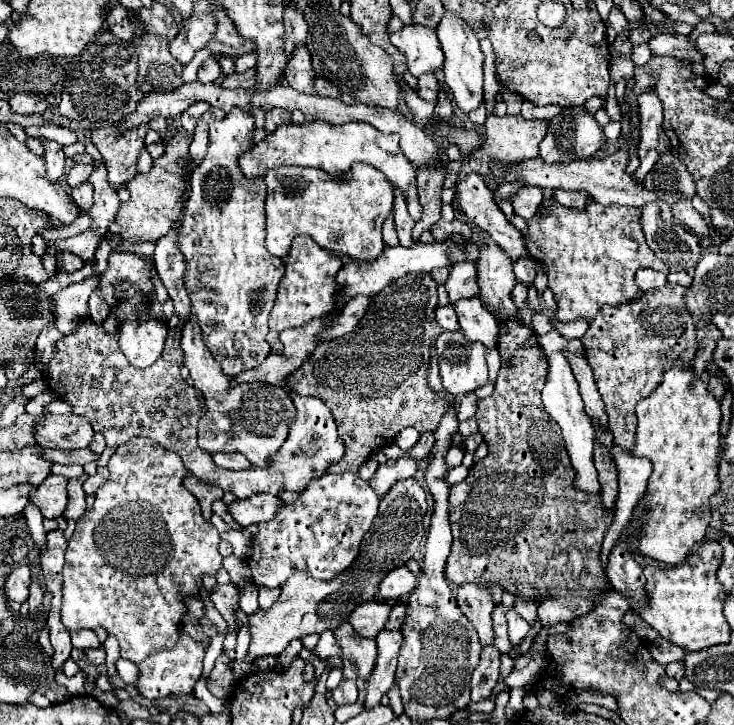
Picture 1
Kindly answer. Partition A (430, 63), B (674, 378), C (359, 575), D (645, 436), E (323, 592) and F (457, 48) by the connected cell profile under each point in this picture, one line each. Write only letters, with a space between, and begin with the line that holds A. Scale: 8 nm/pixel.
A
B D
C E
F

